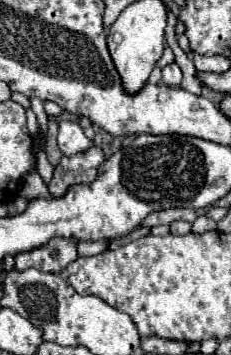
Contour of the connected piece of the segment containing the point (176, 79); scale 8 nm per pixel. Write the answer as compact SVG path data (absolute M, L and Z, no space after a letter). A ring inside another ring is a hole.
M177 63L163 67L163 81L171 87L177 87L181 83L181 69L177 67Z

